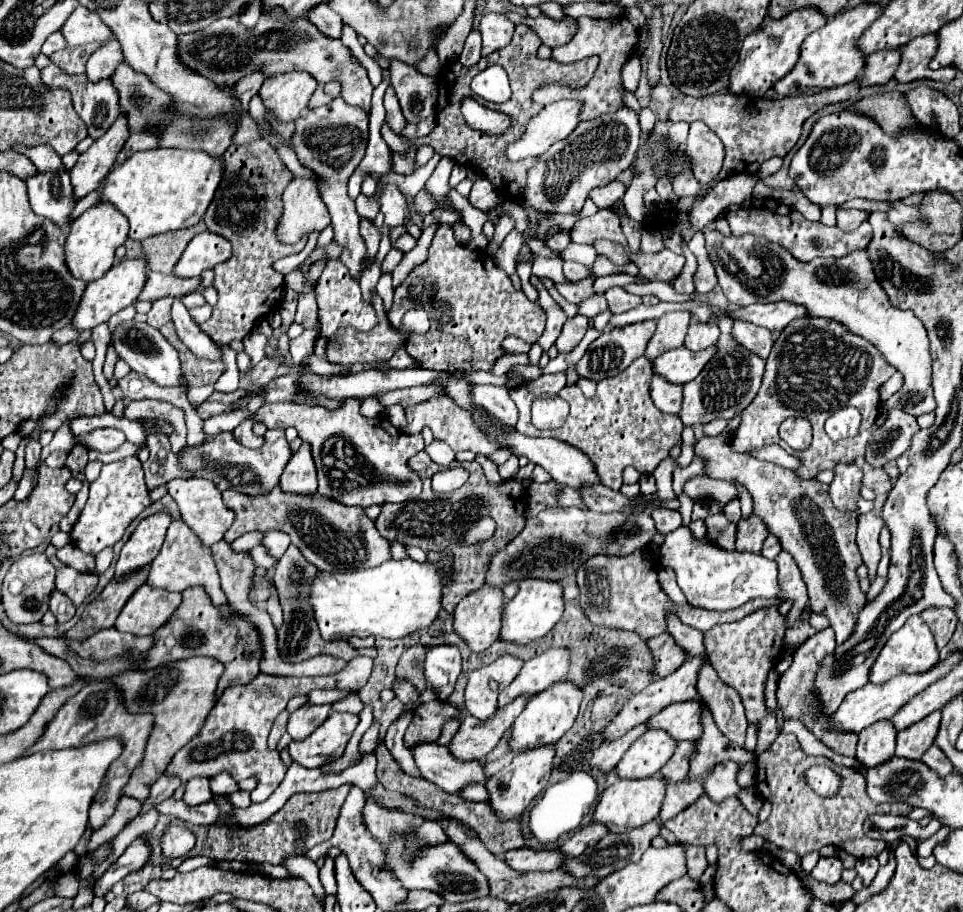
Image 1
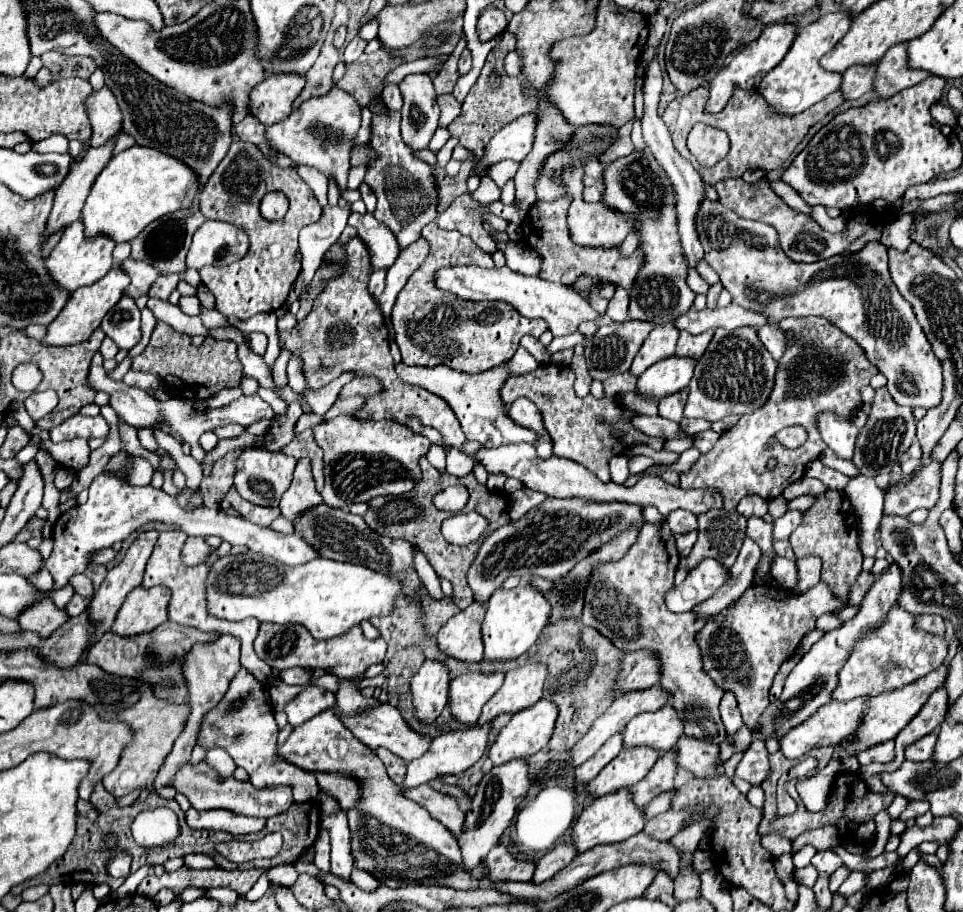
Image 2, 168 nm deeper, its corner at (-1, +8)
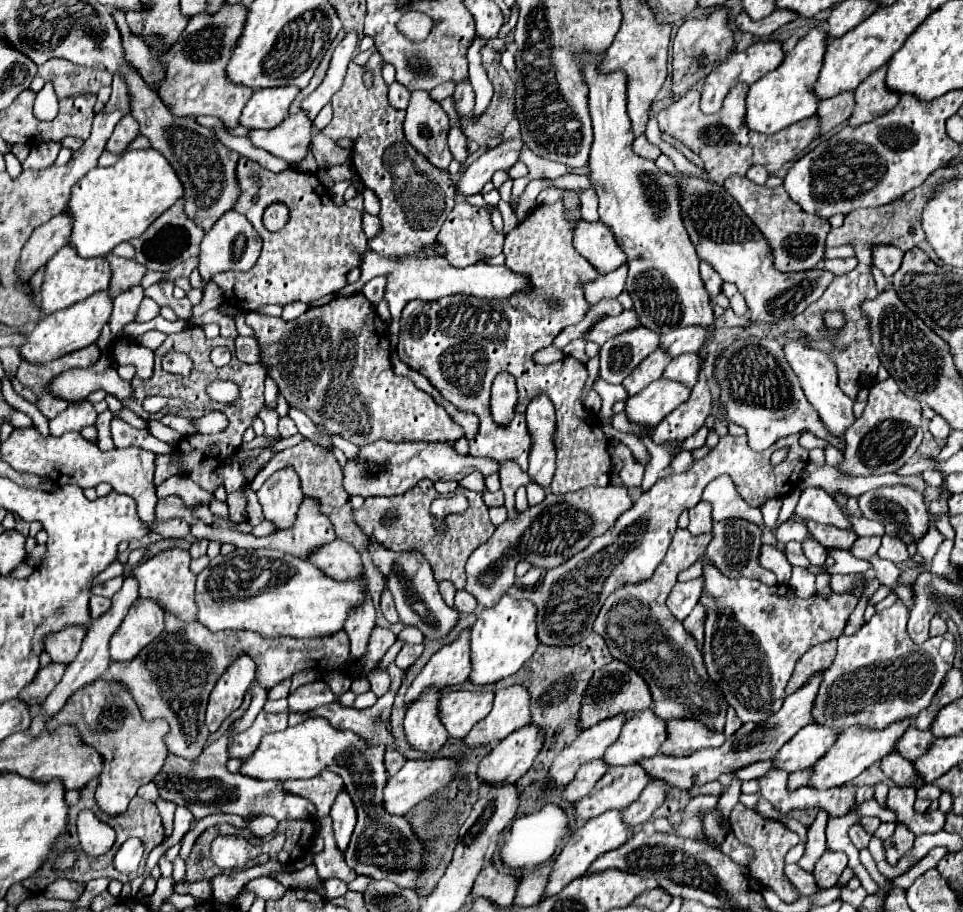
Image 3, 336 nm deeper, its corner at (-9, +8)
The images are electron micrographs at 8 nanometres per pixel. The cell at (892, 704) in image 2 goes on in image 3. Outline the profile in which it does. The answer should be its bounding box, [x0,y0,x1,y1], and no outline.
[808,720,910,790]

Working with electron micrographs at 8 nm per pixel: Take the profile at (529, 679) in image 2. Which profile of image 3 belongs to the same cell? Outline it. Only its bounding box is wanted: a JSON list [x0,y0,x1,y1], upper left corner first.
[464,686,530,748]

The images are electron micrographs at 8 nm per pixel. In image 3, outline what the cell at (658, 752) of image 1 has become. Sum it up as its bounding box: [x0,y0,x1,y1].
[574,764,650,820]

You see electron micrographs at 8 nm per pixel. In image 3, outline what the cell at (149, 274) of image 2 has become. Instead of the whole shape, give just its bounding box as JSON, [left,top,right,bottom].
[106,254,146,298]

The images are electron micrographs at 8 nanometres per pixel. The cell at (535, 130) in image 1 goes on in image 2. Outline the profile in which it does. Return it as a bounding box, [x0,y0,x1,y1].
[480,112,538,168]

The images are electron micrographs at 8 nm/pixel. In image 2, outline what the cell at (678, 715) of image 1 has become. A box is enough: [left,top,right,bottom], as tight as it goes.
[624,704,684,750]

